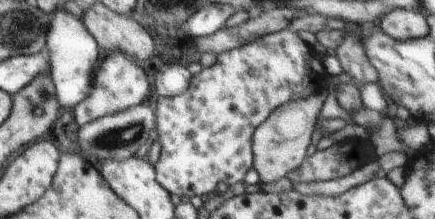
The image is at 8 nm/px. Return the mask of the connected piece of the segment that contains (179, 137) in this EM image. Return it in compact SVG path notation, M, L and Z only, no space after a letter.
M291 29L219 53L215 64L209 68L203 67L201 73L191 76L191 83L182 94L158 97L155 119L161 153L154 164L158 184L170 194L188 200L191 196L204 196L213 192L222 182L227 185L243 182L244 175L253 167L253 134L258 126L286 101L303 99L320 87L326 88L326 74L326 68L314 49Z

